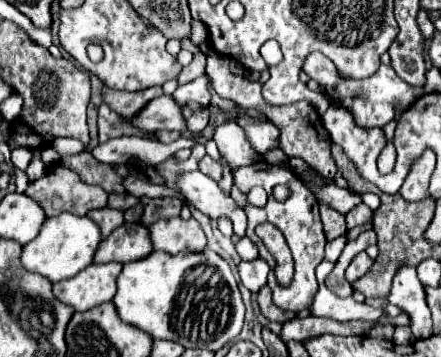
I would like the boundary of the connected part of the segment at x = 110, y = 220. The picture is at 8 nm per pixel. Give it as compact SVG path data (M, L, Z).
M110 207L90 211L88 217L94 223L98 223L98 227L102 229L102 237L108 237L116 227L120 227L124 223L124 213L122 211L116 211L116 209L110 209Z

